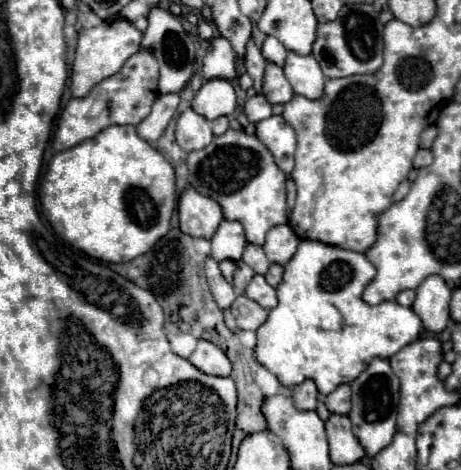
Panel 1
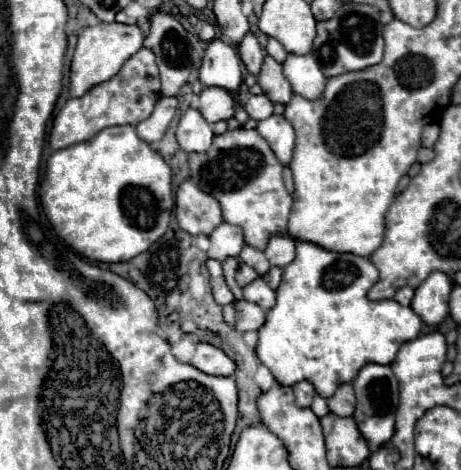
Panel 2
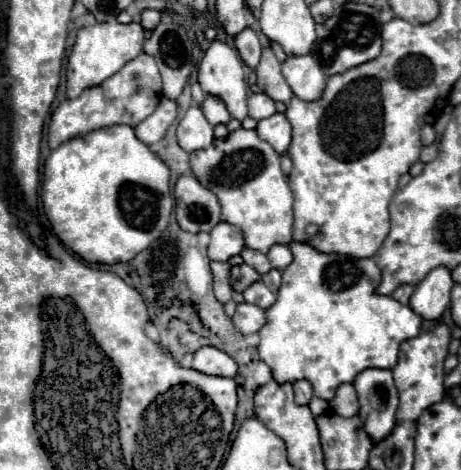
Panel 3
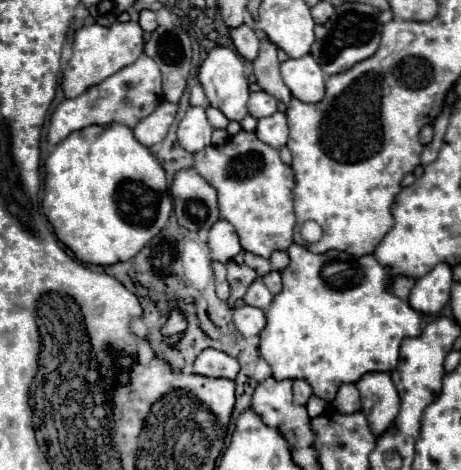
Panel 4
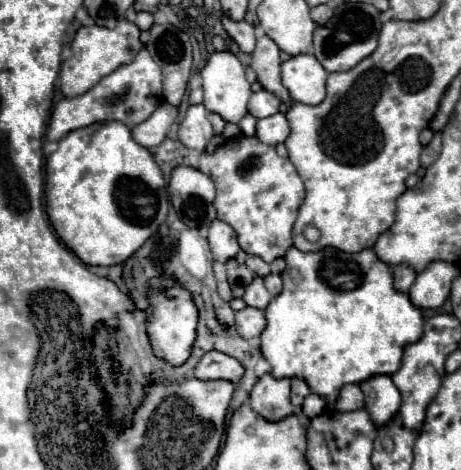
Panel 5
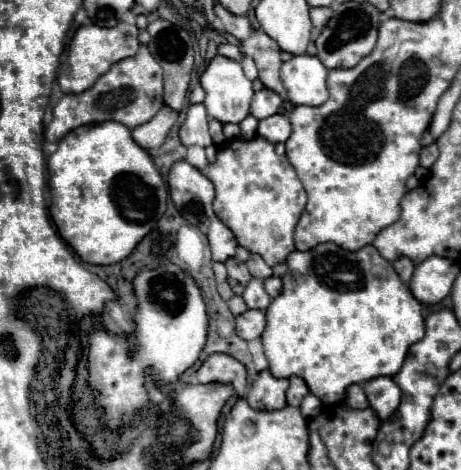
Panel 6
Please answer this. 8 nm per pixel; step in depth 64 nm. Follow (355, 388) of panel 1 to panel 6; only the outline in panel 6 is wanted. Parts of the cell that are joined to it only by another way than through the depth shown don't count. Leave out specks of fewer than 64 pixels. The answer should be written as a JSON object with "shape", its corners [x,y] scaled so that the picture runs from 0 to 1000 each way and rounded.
{"shape":[[[842,800],[807,804],[790,813],[785,826],[798,843],[803,868],[824,885],[824,894],[842,894],[842,885],[850,885],[850,877],[859,877],[859,868],[868,864],[872,834]]]}

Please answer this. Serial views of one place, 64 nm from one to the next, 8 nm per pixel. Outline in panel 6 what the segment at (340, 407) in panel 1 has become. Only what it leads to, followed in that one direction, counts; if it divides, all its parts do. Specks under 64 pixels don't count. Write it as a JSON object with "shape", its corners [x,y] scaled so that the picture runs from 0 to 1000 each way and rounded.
{"shape":[[[764,817],[764,826],[755,826],[751,847],[746,847],[746,864],[751,868],[798,868],[798,851],[794,851],[785,821]]]}

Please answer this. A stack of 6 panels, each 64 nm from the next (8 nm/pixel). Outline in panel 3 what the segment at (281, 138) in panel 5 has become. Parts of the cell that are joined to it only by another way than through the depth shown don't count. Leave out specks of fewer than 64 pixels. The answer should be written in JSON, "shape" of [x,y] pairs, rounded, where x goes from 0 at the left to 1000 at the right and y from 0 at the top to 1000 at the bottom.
{"shape":[[[594,243],[560,260],[555,281],[568,298],[577,298],[607,332],[625,323],[633,306],[633,268],[616,243]]]}

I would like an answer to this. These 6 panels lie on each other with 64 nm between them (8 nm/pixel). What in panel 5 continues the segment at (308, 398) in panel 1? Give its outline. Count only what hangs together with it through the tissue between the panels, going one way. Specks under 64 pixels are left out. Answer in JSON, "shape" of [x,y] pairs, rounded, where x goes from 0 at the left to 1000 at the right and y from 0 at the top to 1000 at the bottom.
{"shape":[[[633,804],[633,860],[638,864],[655,864],[659,847],[672,838],[672,826],[659,809],[651,804]]]}

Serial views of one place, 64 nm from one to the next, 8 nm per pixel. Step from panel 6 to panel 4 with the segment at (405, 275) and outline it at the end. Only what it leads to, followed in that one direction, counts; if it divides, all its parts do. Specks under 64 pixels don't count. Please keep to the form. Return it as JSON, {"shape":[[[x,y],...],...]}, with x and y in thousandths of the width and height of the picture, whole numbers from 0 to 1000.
{"shape":[[[863,587],[863,591],[855,596],[855,604],[850,604],[850,626],[863,630],[863,634],[872,634],[872,638],[881,638],[881,634],[889,630],[894,609],[898,609],[898,596],[894,596],[894,591],[872,591],[872,587]]]}

